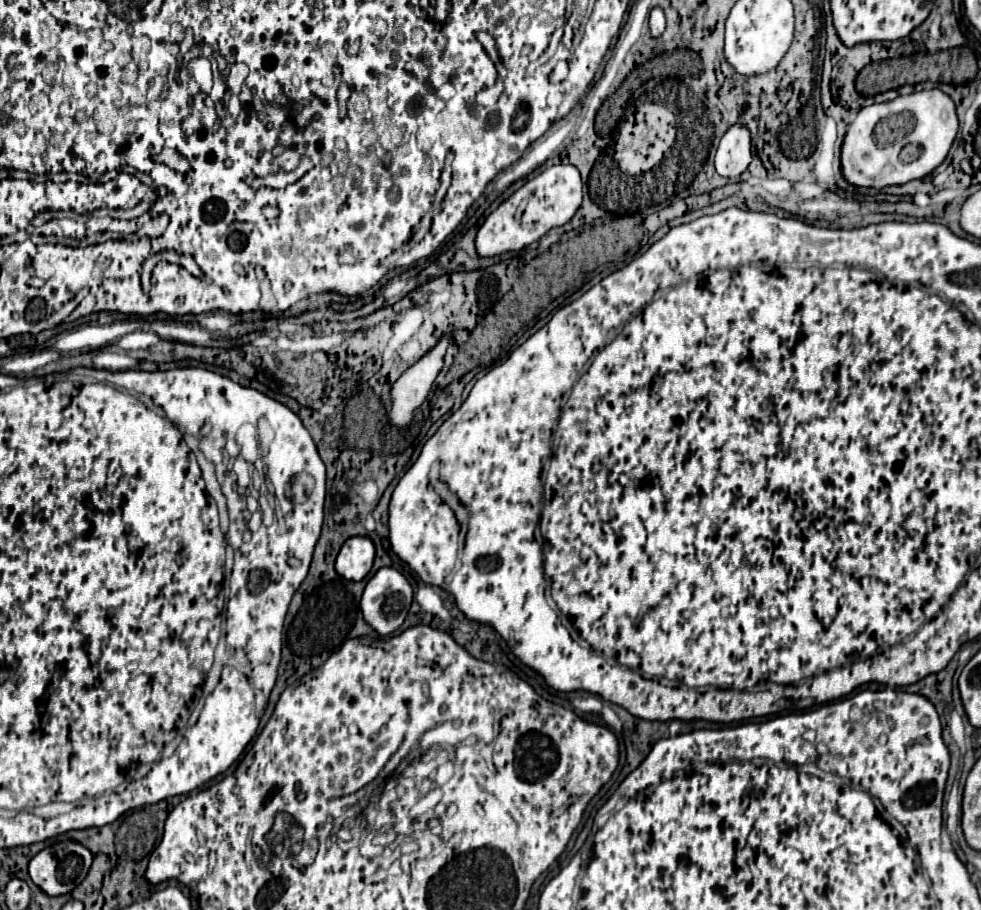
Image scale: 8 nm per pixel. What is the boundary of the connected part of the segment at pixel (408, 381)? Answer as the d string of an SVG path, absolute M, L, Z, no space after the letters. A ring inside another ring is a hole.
M442 339L438 347L428 351L416 365L412 365L392 387L392 413L390 423L404 429L410 425L414 411L422 405L430 393L430 385L442 369L442 357L448 339Z

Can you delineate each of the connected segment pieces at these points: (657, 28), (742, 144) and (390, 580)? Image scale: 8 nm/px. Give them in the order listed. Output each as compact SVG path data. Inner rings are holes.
M655 7L649 15L650 33L652 33L652 37L658 37L658 35L662 35L664 29L666 29L666 17L664 12L660 7Z
M732 125L716 151L716 171L722 177L738 177L752 161L750 131L744 125Z
M382 567L366 583L360 611L376 633L390 635L404 623L412 597L412 587L404 575L392 567Z

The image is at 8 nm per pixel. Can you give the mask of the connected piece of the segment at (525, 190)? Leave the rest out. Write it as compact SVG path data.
M554 165L530 179L522 185L510 199L506 199L484 225L478 229L476 235L476 253L480 257L494 257L508 251L520 251L530 243L538 241L546 235L552 227L566 225L583 201L583 182L580 173L574 165Z

